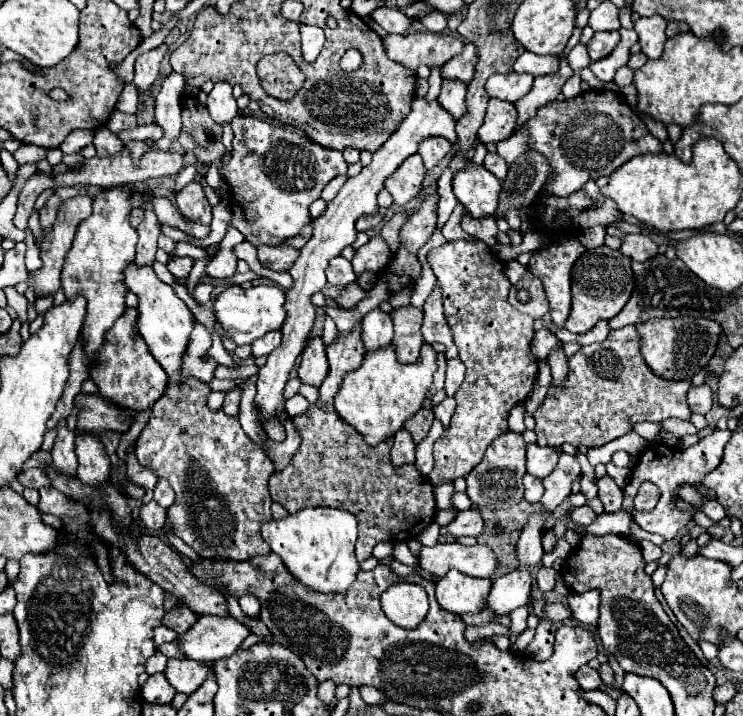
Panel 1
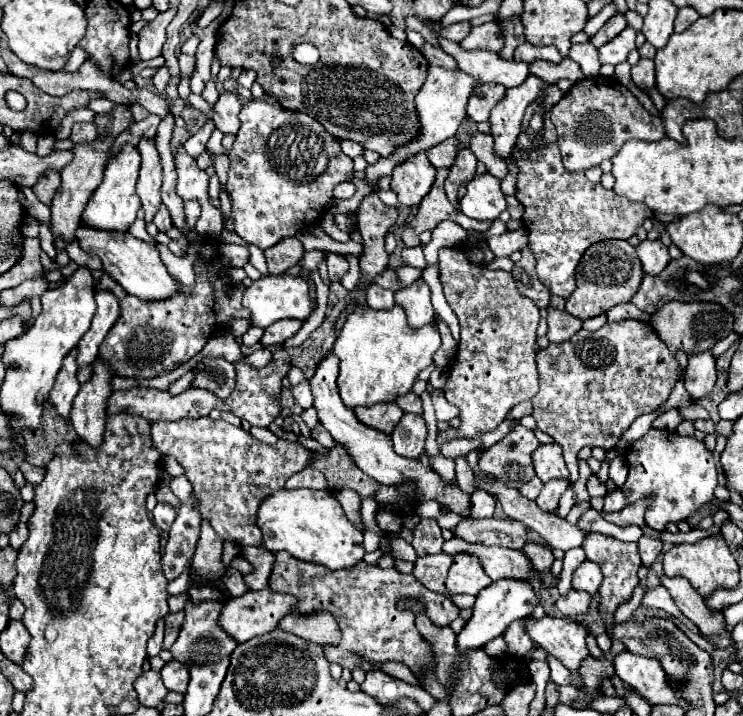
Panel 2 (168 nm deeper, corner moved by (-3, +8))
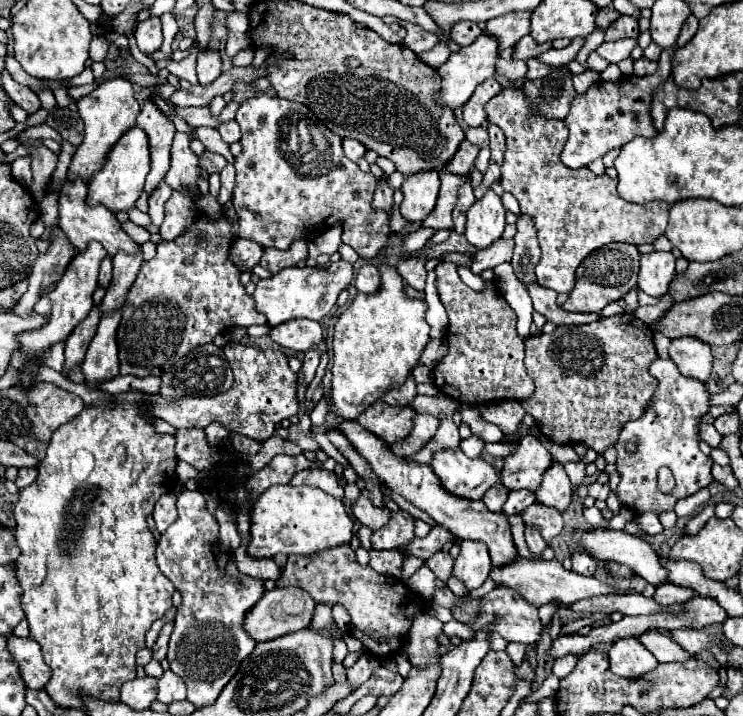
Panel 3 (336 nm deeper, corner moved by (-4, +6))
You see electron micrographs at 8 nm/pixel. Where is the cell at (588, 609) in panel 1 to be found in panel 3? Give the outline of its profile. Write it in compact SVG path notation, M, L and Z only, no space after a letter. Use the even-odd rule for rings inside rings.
M581 550L573 552L571 562L573 562L573 572L583 574L583 576L593 576L595 574L595 560L587 552L581 552Z

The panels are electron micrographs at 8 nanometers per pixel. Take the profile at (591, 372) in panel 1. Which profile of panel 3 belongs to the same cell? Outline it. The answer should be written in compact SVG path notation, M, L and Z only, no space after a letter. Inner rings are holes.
M617 314L617 316L609 316L609 318L599 318L585 326L557 326L551 334L539 332L539 334L527 336L525 338L525 368L527 368L527 374L535 382L535 392L529 398L521 400L521 406L525 408L525 412L529 412L535 418L535 422L539 424L539 432L545 438L549 438L557 444L585 442L589 448L593 448L595 452L601 454L607 446L613 446L613 442L617 440L617 434L621 432L621 426L633 418L639 418L641 410L645 410L645 406L649 406L649 398L653 396L653 390L657 388L657 382L653 382L653 376L649 374L649 362L653 362L655 358L657 358L657 352L655 352L655 344L653 344L653 332L645 322L641 322L633 314Z

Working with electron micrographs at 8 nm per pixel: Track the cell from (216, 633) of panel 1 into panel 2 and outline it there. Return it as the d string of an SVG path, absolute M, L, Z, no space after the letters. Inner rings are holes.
M264 588L260 592L252 592L250 590L246 594L238 596L238 598L230 598L230 600L224 602L222 612L218 616L218 624L236 642L246 642L246 640L250 640L254 636L260 636L264 632L274 630L276 624L278 624L278 620L292 610L292 604L296 604L296 600L292 600L292 596L284 596L284 594L272 592L268 588Z

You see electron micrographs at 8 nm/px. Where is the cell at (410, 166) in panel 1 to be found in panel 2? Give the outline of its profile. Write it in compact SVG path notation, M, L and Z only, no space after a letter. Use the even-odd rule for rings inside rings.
M420 152L412 160L398 164L392 172L392 190L398 194L402 206L418 206L420 200L430 192L436 168L428 162L426 154Z

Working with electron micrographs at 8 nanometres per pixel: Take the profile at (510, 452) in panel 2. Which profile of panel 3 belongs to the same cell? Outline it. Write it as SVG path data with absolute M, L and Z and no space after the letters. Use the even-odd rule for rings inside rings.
M525 436L519 440L519 448L513 456L505 458L501 480L509 490L531 490L537 492L541 486L543 474L551 468L553 456L541 446L541 442L533 436Z

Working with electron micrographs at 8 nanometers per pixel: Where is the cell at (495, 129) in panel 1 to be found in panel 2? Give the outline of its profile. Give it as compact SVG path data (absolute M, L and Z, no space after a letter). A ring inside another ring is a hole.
M502 84L476 86L466 106L468 118L472 118L474 122L488 122L492 108L504 98L504 94L506 94L506 88Z

